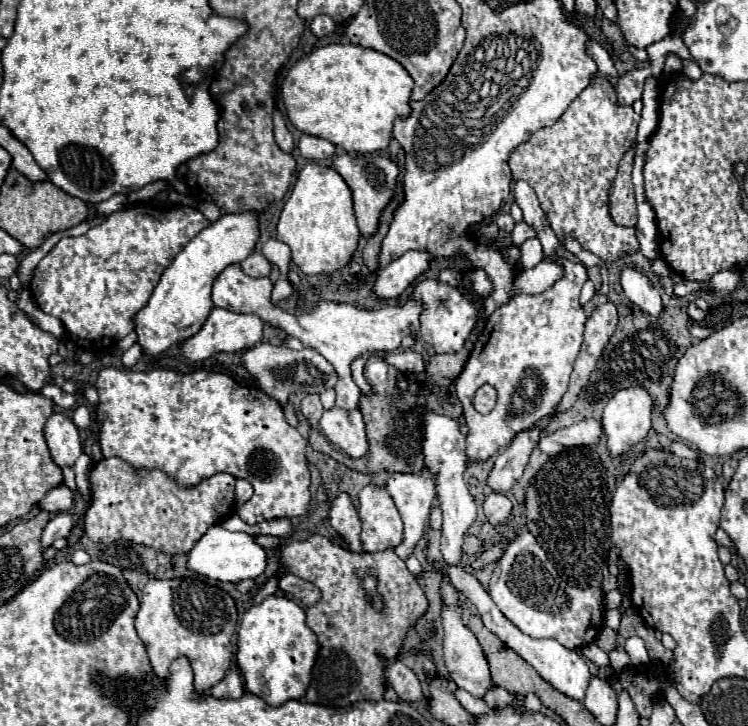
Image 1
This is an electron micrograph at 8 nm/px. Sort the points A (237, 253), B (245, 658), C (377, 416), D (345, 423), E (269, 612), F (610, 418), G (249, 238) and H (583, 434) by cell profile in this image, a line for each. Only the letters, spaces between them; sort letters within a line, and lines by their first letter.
A G
B E
C
D
F
H

